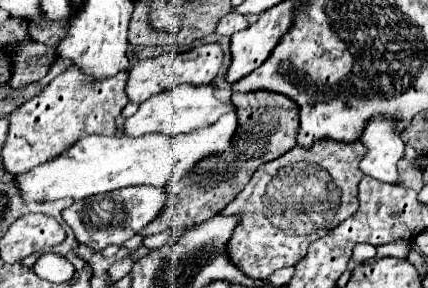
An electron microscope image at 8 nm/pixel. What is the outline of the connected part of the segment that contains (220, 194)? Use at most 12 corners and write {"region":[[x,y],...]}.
{"region":[[275,92],[233,94],[225,152],[165,186],[141,236],[213,218],[261,164],[295,146],[299,108]]}

